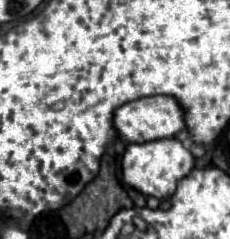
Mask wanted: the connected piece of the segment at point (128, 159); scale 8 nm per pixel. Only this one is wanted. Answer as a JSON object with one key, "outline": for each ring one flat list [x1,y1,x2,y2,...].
{"outline":[[176,137,156,139,148,143,130,143,122,157,122,181,146,197,164,199,174,195,178,179,190,175,192,167,194,167,192,153]]}

